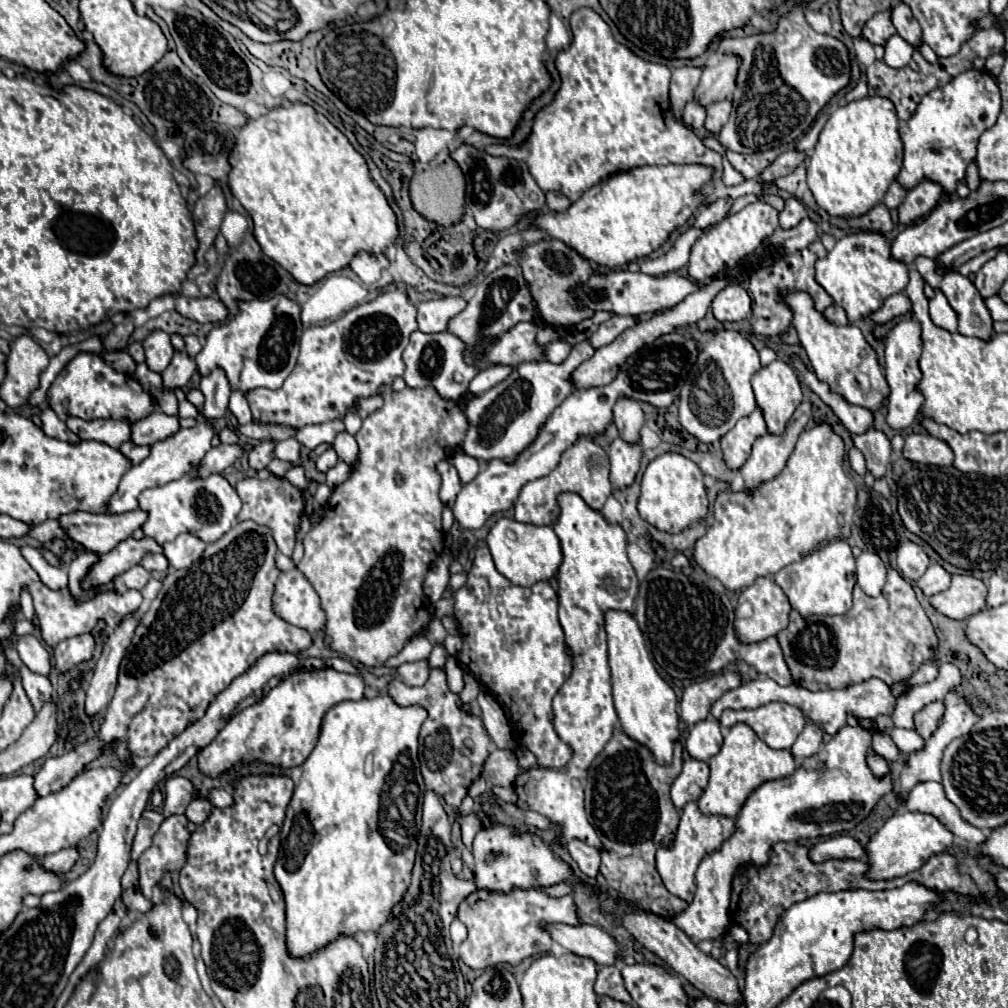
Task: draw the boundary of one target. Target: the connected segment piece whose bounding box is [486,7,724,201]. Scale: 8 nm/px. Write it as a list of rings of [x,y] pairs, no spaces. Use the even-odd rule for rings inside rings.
[[[590,7],[574,11],[570,17],[570,27],[574,39],[570,47],[560,51],[556,57],[556,69],[560,73],[562,85],[552,103],[536,113],[530,137],[520,145],[488,145],[486,153],[526,161],[530,165],[532,177],[536,179],[542,191],[560,191],[570,201],[580,199],[580,195],[592,185],[596,185],[600,179],[642,165],[700,163],[712,169],[712,185],[722,183],[724,157],[708,149],[690,127],[684,127],[684,123],[676,121],[670,109],[670,69],[666,65],[646,61],[634,55],[626,45],[618,43],[604,19]]]

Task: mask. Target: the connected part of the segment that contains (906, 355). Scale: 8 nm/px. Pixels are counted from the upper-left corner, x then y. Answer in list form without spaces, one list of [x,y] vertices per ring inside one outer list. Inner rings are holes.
[[[902,321],[898,323],[888,335],[886,335],[886,363],[884,363],[884,373],[886,381],[890,385],[890,395],[888,395],[888,413],[886,421],[892,429],[906,429],[910,427],[918,411],[924,403],[924,397],[920,391],[916,391],[916,383],[920,381],[920,369],[918,369],[918,357],[922,351],[922,341],[920,341],[920,325],[916,321]]]

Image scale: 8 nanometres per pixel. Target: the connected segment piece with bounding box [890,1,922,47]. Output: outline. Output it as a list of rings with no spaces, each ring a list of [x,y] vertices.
[[[898,3],[890,9],[890,17],[892,17],[892,23],[898,31],[900,37],[904,37],[910,45],[918,45],[922,43],[922,31],[920,31],[920,25],[916,23],[916,19],[912,17],[912,11],[906,3]]]

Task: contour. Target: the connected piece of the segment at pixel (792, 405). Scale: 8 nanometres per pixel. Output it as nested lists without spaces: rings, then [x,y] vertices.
[[[782,359],[756,371],[752,377],[752,389],[770,433],[782,433],[794,409],[804,401],[798,375]]]

